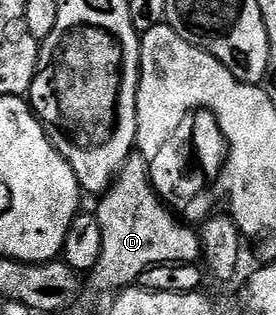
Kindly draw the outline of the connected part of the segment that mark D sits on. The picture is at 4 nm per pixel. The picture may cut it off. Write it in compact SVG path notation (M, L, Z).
M141 155L128 157L118 179L99 200L102 201L98 204L96 222L100 226L102 245L92 277L100 291L114 294L137 285L144 270L161 264L193 264L199 259L202 251L199 233L163 203L150 180L150 164Z

